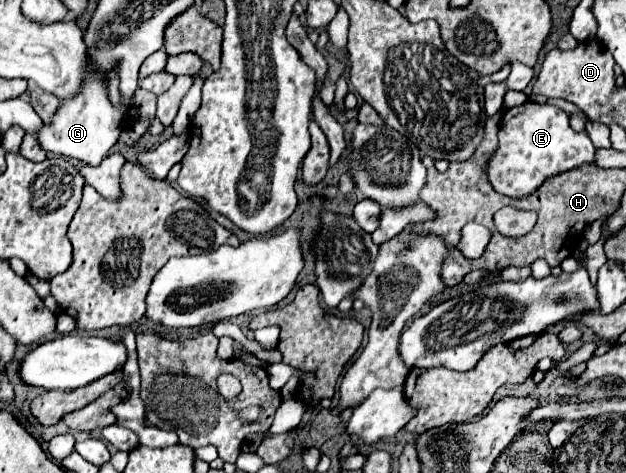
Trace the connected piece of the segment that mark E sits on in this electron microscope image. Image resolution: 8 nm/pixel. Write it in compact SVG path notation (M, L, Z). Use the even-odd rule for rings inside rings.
M525 102L509 108L499 126L499 148L489 162L491 186L511 198L531 194L553 174L593 162L595 146L585 132L575 132L569 126L569 116L551 104Z

